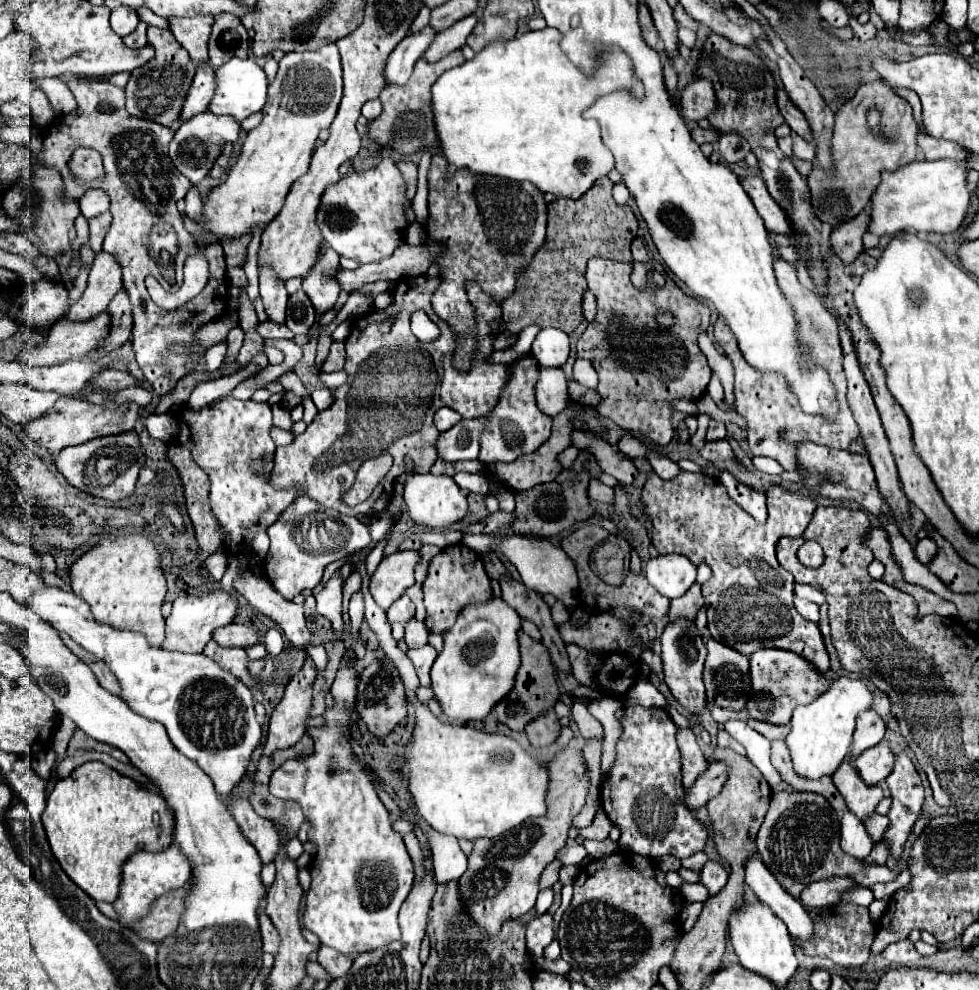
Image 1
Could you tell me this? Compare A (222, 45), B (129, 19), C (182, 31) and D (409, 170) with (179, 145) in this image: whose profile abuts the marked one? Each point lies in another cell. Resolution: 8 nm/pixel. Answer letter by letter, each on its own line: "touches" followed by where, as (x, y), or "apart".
A: apart
B: apart
C: apart
D: apart

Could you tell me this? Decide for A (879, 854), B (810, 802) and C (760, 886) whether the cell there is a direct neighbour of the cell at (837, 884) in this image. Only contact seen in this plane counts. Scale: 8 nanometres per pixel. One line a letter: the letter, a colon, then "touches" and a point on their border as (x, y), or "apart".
A: apart
B: touches (827, 879)
C: touches (800, 902)

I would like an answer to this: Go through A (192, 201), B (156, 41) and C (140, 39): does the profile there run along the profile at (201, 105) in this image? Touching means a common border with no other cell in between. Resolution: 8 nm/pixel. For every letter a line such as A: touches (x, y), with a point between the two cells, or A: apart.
A: apart
B: touches (187, 93)
C: apart

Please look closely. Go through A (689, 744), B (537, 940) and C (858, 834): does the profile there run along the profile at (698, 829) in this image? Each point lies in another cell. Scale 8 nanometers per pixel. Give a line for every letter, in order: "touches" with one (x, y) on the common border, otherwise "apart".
A: touches (681, 760)
B: apart
C: apart

